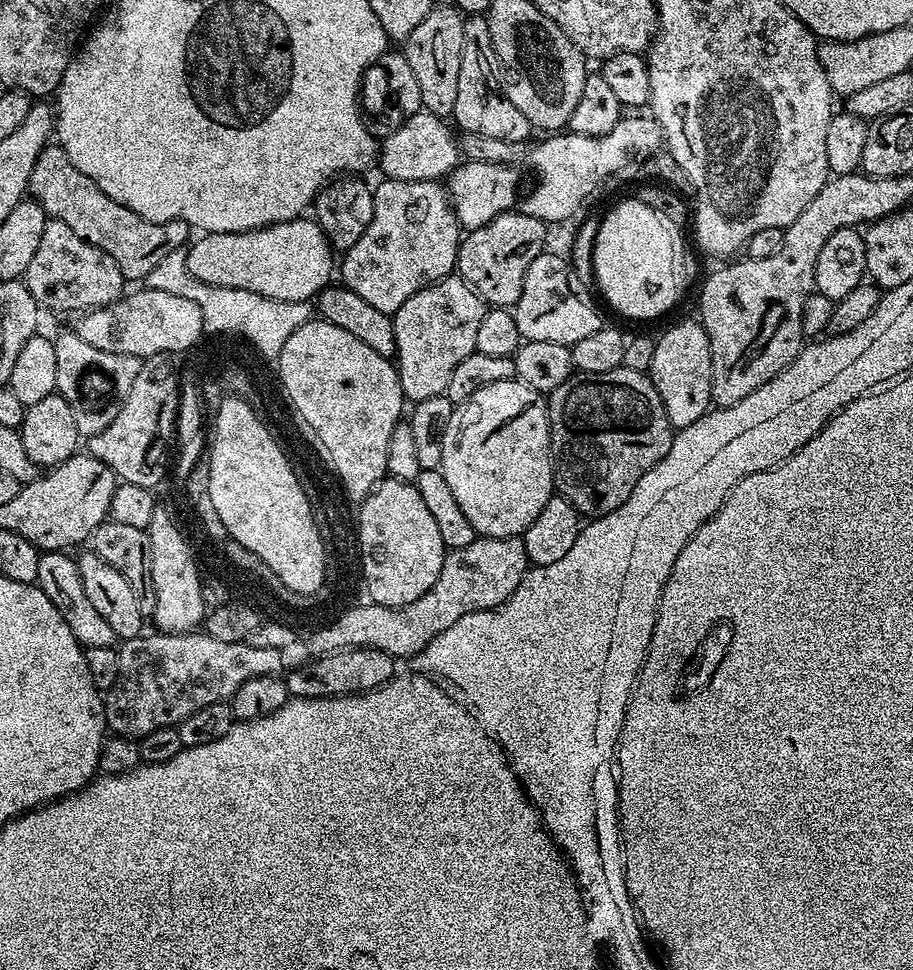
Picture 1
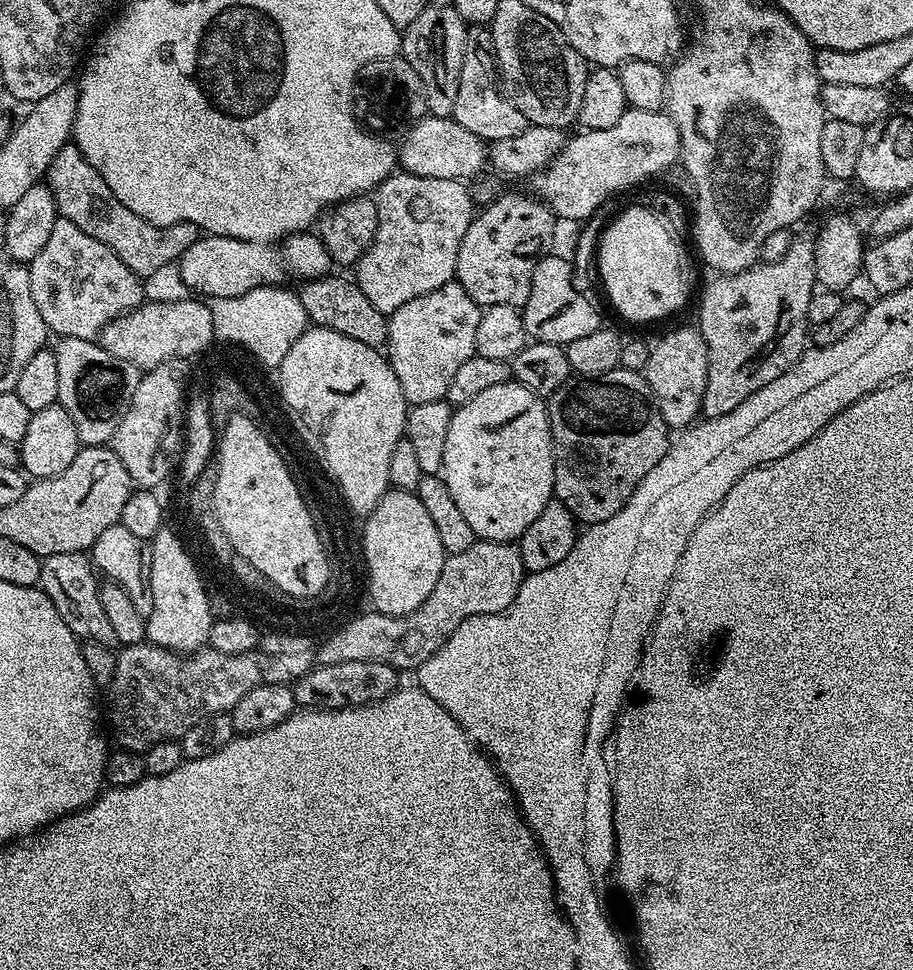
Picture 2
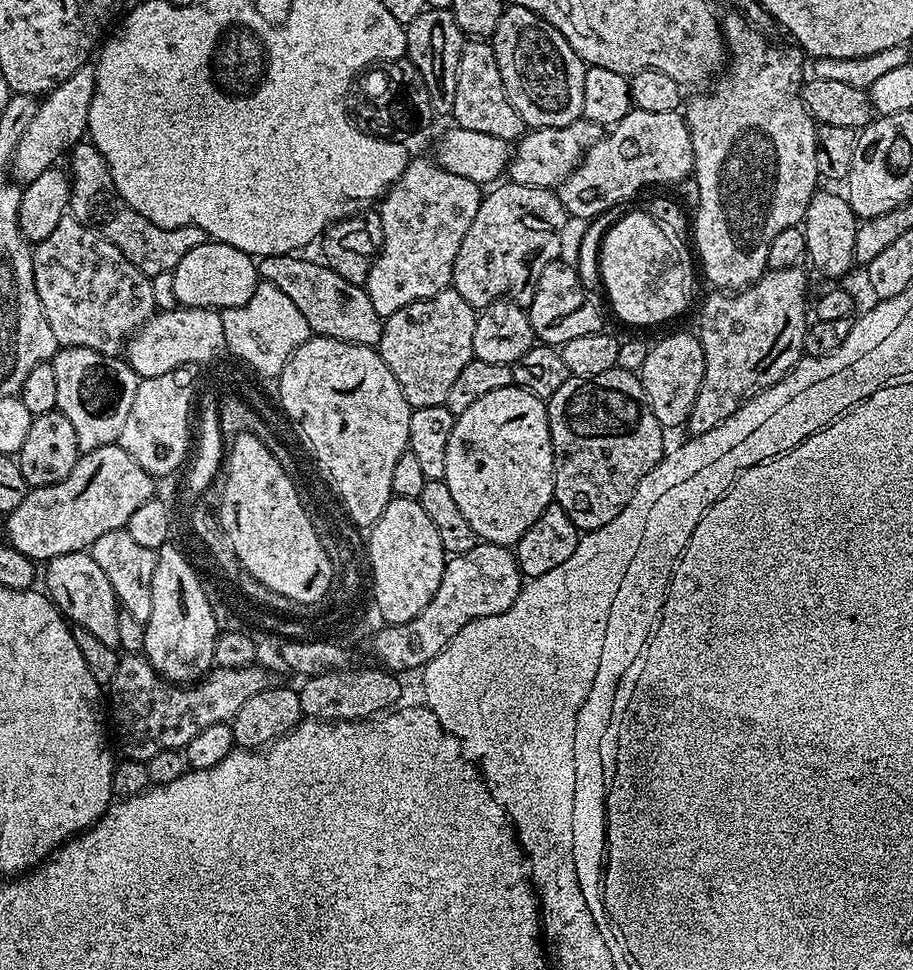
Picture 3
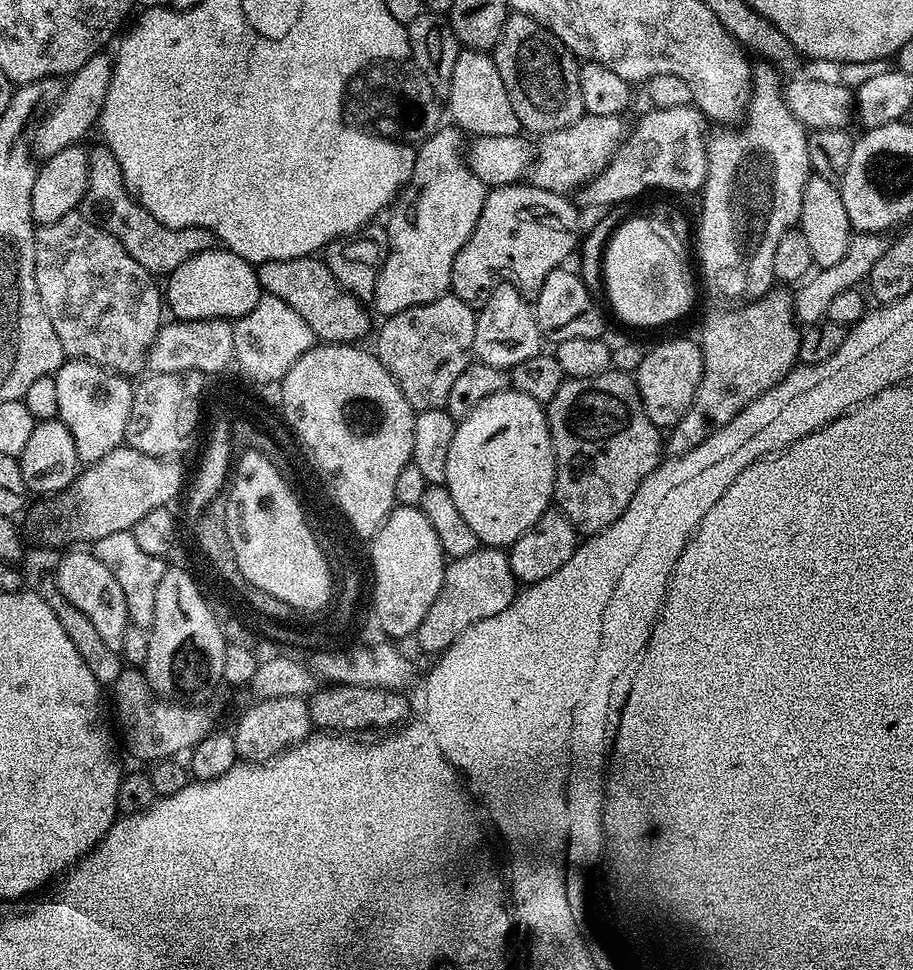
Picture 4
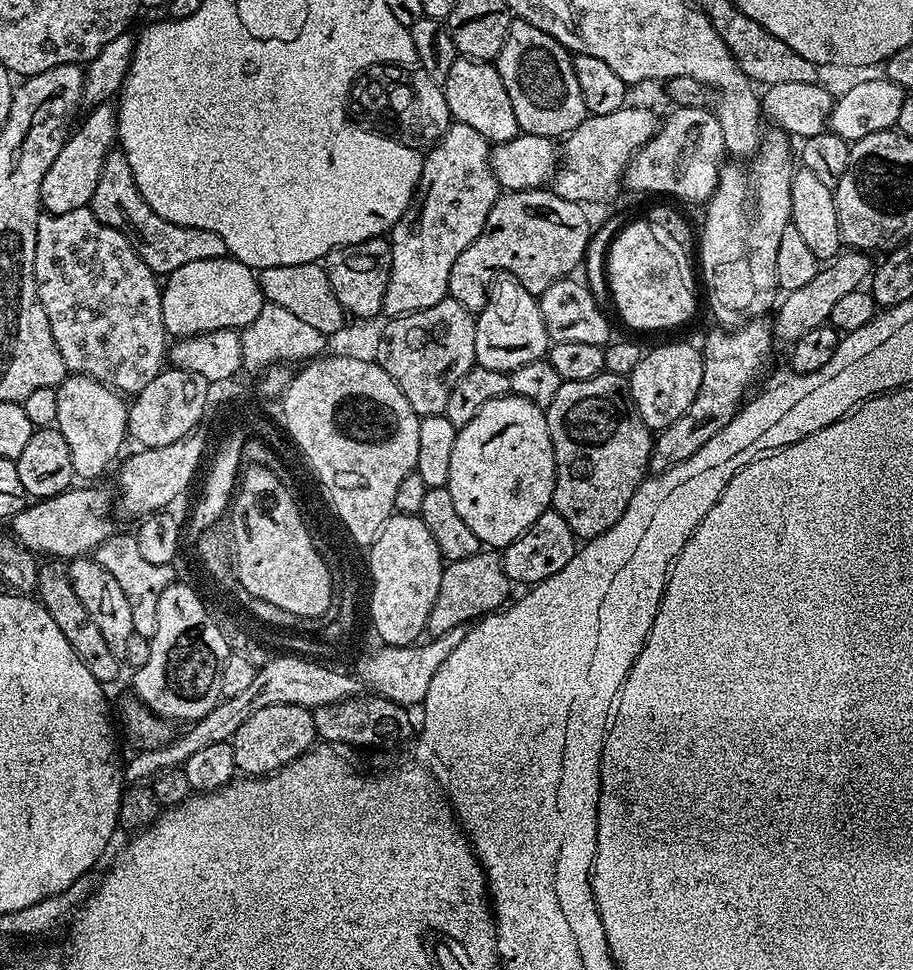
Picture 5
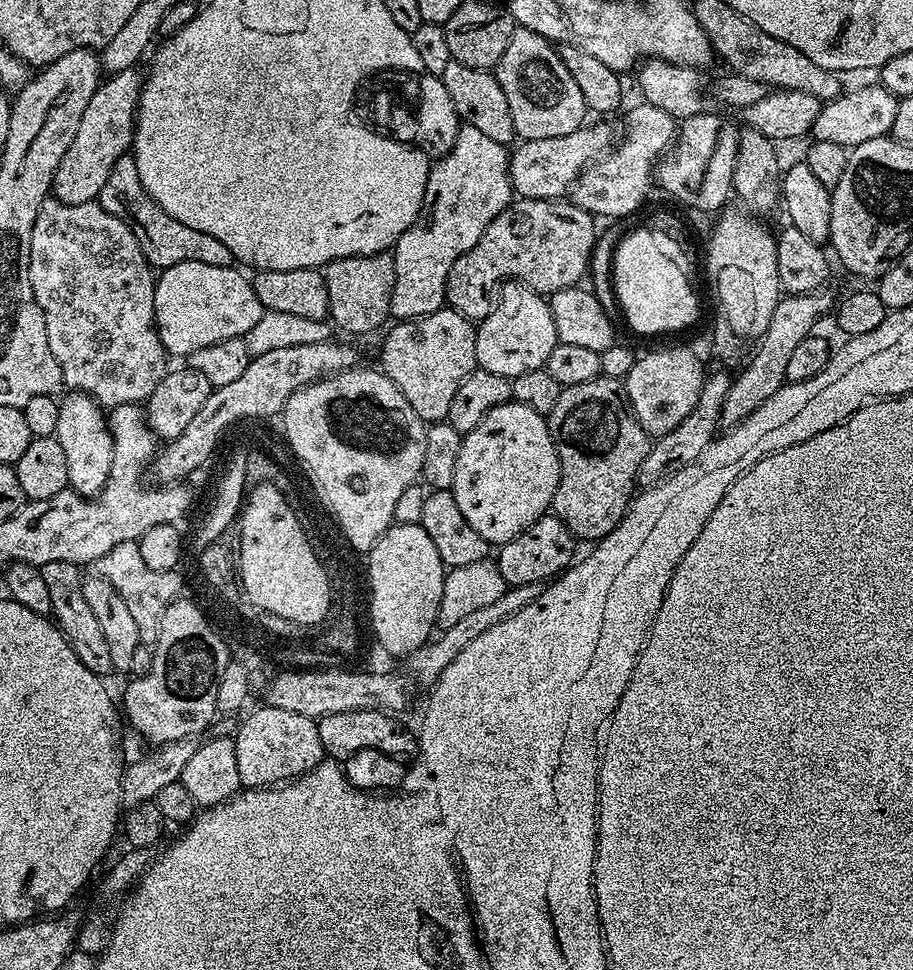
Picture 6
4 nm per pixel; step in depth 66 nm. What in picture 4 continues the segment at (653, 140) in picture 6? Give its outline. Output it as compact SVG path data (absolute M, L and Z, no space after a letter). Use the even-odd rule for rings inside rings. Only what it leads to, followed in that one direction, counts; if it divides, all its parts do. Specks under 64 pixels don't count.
M585 114L579 116L570 126L562 130L543 133L539 137L534 148L534 159L530 169L530 183L536 188L559 192L561 194L572 194L584 187L588 181L595 178L599 172L603 172L607 164L616 155L617 148L624 141L626 135L626 124L624 128L623 119L620 116L610 114Z

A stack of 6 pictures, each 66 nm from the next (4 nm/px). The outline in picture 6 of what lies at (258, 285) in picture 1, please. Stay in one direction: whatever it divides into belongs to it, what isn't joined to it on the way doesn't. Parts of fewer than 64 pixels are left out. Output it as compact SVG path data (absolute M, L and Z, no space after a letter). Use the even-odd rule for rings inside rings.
M178 262L178 266L163 269L156 276L154 290L154 318L158 338L162 342L165 353L169 357L187 358L194 350L202 350L202 346L214 346L230 338L244 338L258 323L258 318L266 309L258 302L258 294L254 294L252 281L239 272L239 267L210 266L206 262Z

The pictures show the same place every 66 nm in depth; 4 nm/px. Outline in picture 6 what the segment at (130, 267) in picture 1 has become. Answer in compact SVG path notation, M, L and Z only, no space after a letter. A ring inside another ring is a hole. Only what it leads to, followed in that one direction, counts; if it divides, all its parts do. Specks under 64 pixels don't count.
M125 154L114 162L114 168L110 170L110 178L106 178L106 186L102 186L98 202L102 210L114 214L114 218L122 218L126 226L138 238L138 246L142 246L142 254L148 259L153 269L163 270L170 266L178 266L178 262L206 262L210 266L233 267L234 257L230 249L218 242L214 234L202 234L202 230L194 230L191 226L185 226L178 222L178 218L170 218L150 194L146 194L146 186L142 186L142 178L138 178L138 166L136 157Z

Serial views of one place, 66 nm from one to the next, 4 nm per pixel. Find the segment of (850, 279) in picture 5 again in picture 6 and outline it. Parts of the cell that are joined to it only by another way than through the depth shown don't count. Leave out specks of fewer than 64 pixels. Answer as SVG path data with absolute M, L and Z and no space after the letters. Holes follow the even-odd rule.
M823 288L819 292L808 292L806 295L781 297L778 306L774 308L766 334L761 336L758 342L756 354L740 376L737 375L733 379L732 386L727 392L727 398L720 411L720 423L723 427L735 426L746 419L786 382L785 374L791 352L795 351L795 347L803 338L813 333L816 322L827 313L829 315L835 307L836 297L834 298L829 290Z

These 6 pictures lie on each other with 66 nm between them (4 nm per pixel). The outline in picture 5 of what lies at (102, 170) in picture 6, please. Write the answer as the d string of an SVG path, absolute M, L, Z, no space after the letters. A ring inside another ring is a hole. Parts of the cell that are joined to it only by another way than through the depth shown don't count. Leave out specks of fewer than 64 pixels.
M111 103L95 105L92 112L65 139L62 150L58 150L58 158L50 170L46 170L46 178L42 178L40 190L40 207L47 215L66 214L66 210L78 210L91 205L94 190L98 187L98 178L102 174L102 162L117 143L116 110Z

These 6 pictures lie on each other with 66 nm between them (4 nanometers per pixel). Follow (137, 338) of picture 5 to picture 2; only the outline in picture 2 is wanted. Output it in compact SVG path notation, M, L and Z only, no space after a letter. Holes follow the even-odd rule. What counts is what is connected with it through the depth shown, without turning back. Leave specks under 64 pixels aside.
M63 218L54 222L46 246L38 250L27 270L34 306L38 306L49 333L57 337L96 340L110 321L145 303L141 277L135 276L110 246L90 238L74 222Z

